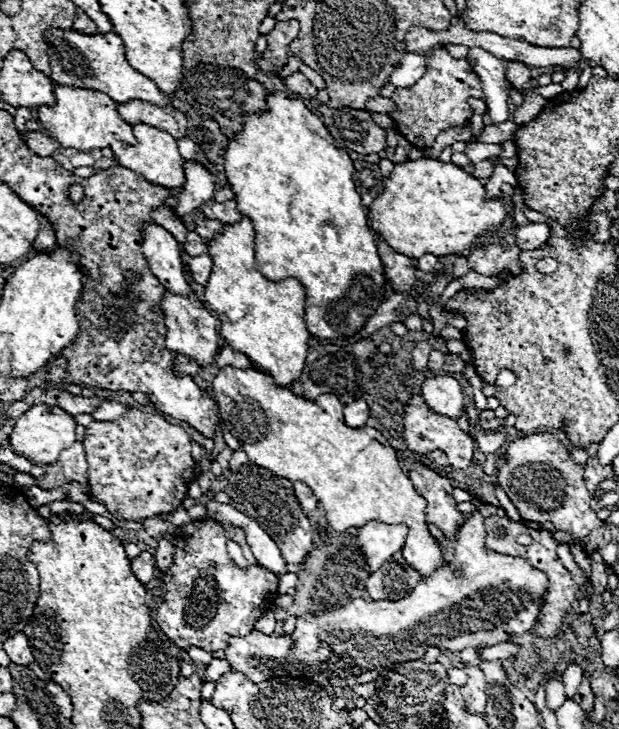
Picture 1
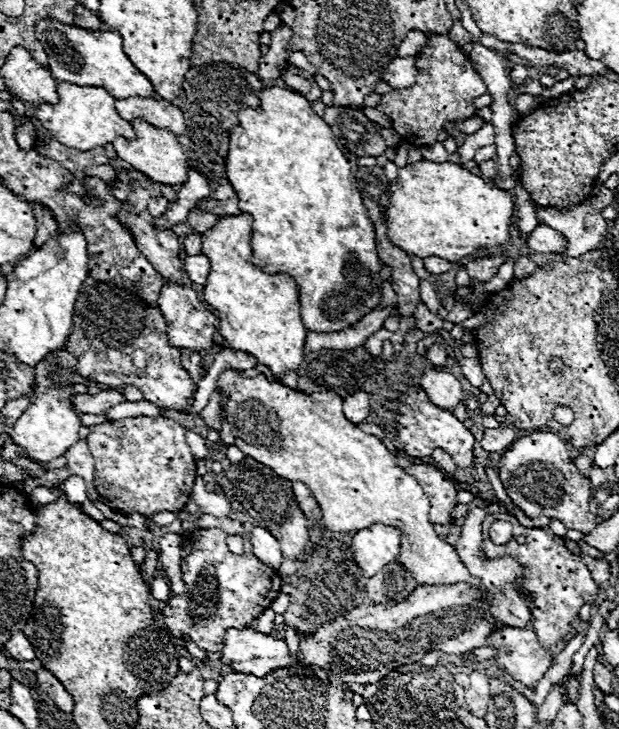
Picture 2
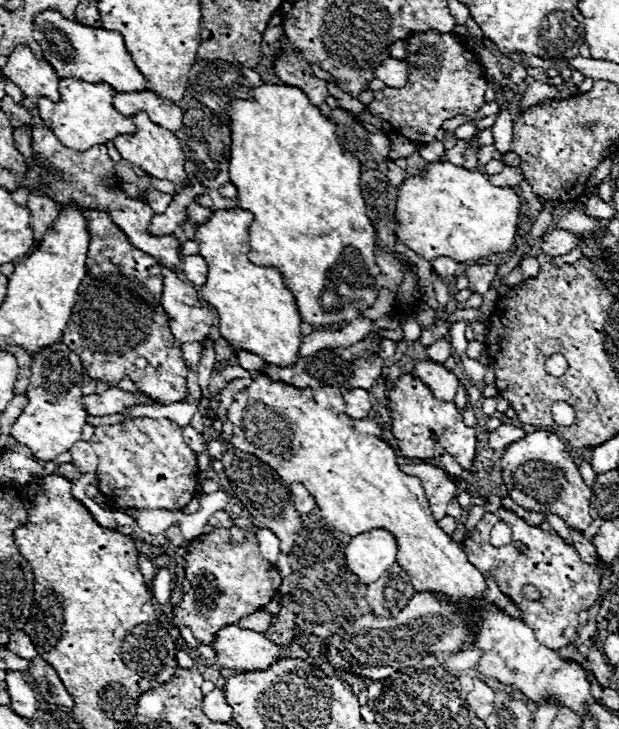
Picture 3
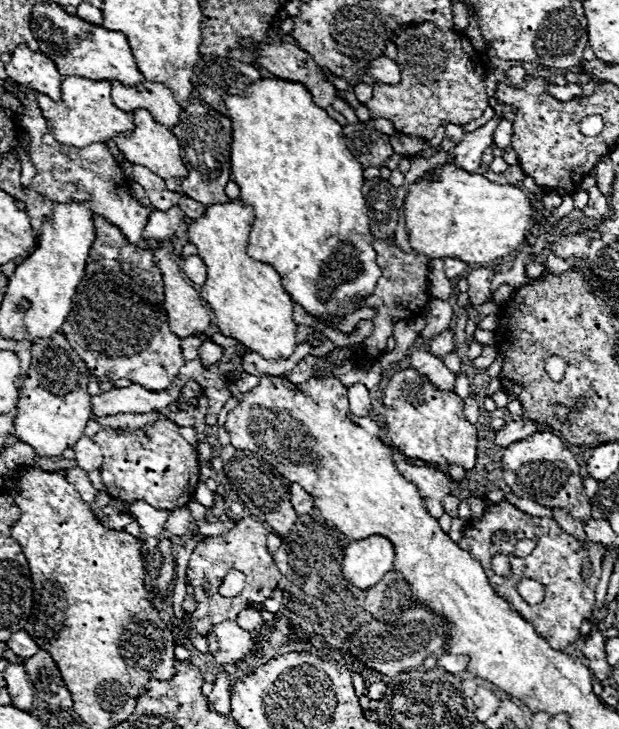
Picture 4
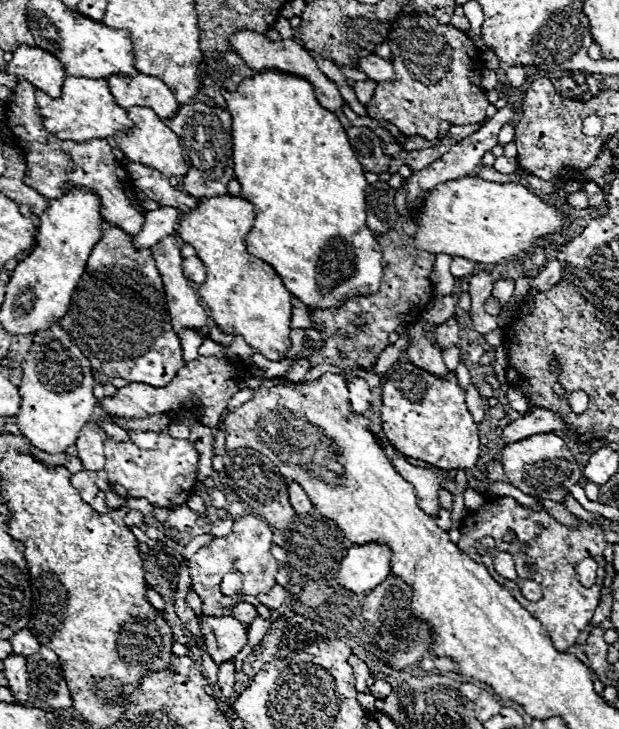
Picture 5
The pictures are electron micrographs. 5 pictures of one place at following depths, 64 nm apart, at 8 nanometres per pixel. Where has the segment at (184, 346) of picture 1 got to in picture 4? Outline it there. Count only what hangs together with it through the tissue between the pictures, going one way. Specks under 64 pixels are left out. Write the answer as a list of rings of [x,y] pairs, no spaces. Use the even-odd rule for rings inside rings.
[[[158,248],[154,260],[164,276],[164,308],[170,316],[170,330],[178,338],[200,336],[210,326],[210,314],[202,306],[198,290],[184,280],[174,252]]]

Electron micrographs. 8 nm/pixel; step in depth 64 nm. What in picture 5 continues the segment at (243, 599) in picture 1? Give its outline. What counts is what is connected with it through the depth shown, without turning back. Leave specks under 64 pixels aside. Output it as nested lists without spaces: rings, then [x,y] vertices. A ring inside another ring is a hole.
[[[246,514],[244,518],[238,518],[234,522],[234,528],[228,536],[224,538],[214,538],[208,546],[200,548],[192,558],[190,558],[190,576],[192,576],[192,590],[202,598],[202,612],[208,616],[230,616],[230,608],[242,602],[242,596],[258,596],[266,594],[274,584],[274,574],[278,570],[278,562],[270,554],[272,546],[272,530],[266,524],[266,520]],[[238,570],[242,572],[242,590],[234,596],[224,596],[220,590],[222,576]]]

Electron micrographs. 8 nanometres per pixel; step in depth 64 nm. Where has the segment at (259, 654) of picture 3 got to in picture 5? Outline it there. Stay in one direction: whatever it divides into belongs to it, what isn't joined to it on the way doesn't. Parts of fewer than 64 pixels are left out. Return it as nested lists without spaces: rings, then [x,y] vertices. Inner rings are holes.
[[[193,590],[186,597],[186,603],[196,612],[208,654],[216,664],[232,660],[246,646],[246,628],[240,620],[232,616],[202,616],[201,599]]]

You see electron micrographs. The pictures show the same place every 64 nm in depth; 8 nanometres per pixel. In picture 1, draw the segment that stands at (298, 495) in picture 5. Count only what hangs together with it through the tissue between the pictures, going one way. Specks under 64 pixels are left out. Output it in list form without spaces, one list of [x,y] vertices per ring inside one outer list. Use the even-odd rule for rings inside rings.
[[[294,484],[294,496],[302,504],[302,510],[306,514],[310,514],[312,510],[318,508],[318,500],[316,500],[316,496],[312,494],[312,490],[306,484]]]

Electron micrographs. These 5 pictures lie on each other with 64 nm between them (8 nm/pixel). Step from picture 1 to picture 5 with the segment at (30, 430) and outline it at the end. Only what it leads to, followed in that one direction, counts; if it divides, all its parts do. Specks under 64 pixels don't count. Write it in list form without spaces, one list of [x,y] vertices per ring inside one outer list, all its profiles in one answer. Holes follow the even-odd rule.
[[[54,324],[54,328],[46,332],[34,334],[32,348],[22,364],[22,406],[16,416],[18,430],[36,448],[48,454],[66,452],[66,448],[76,442],[82,426],[94,414],[94,386],[96,378],[92,374],[88,358],[74,344],[74,340],[60,328],[60,324]]]

